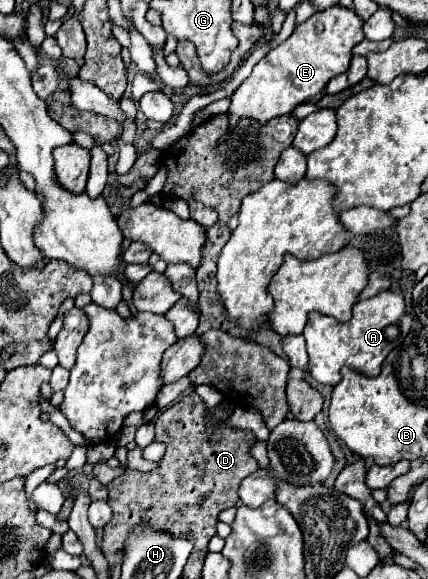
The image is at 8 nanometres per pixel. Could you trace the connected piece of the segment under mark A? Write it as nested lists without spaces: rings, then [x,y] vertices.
[[[384,291],[372,299],[358,301],[348,323],[336,323],[332,317],[310,313],[302,331],[308,351],[308,371],[318,383],[324,385],[336,385],[340,381],[342,367],[356,369],[366,377],[376,377],[386,355],[404,341],[410,327],[412,317],[406,313],[404,297],[392,291]]]

